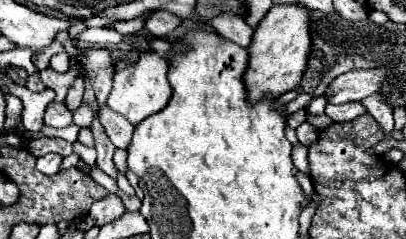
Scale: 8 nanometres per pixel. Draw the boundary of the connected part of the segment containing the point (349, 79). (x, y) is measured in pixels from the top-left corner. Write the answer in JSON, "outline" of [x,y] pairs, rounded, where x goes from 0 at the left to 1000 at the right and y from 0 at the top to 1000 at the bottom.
{"outline":[[[860,293],[815,343],[796,402],[810,435],[894,418],[933,377],[943,318],[943,293]]]}

